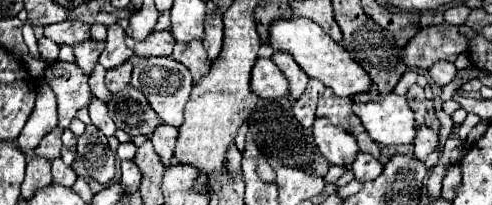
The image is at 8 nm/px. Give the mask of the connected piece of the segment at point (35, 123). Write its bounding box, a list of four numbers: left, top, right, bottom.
[17,79,57,155]

